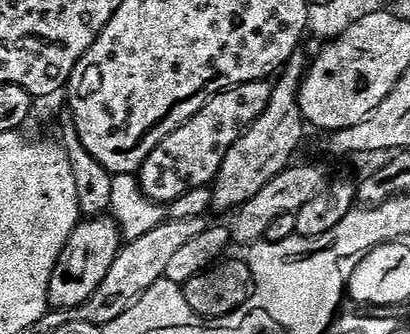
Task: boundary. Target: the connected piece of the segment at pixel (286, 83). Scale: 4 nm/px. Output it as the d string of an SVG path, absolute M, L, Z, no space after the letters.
M297 54L289 58L282 71L275 77L270 94L270 106L262 110L260 117L226 150L226 158L222 161L222 170L218 170L216 179L211 185L212 207L218 213L235 213L270 178L282 174L293 163L296 151L304 140L304 128L306 121L300 109L300 81L303 80L306 71L306 60L303 55Z

